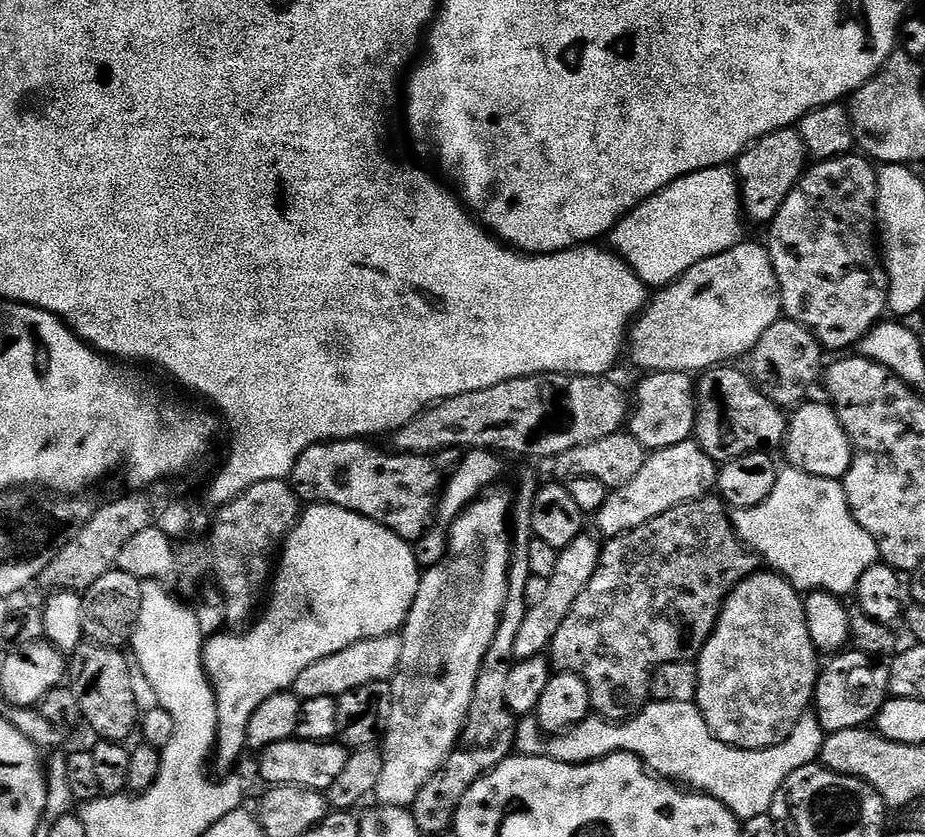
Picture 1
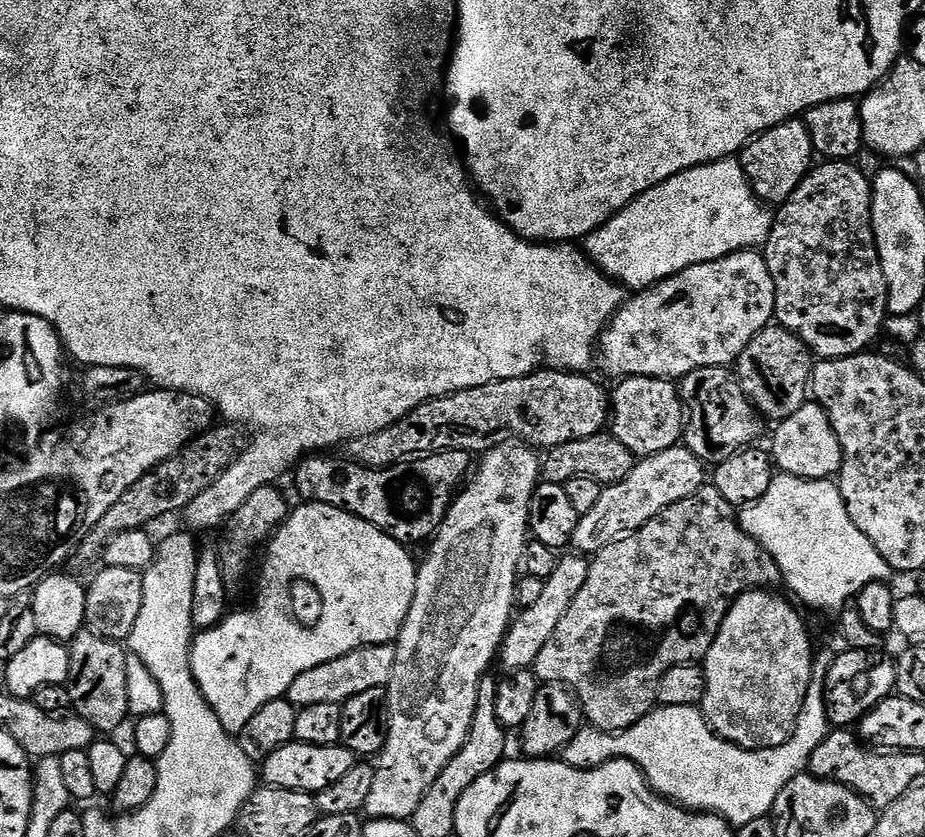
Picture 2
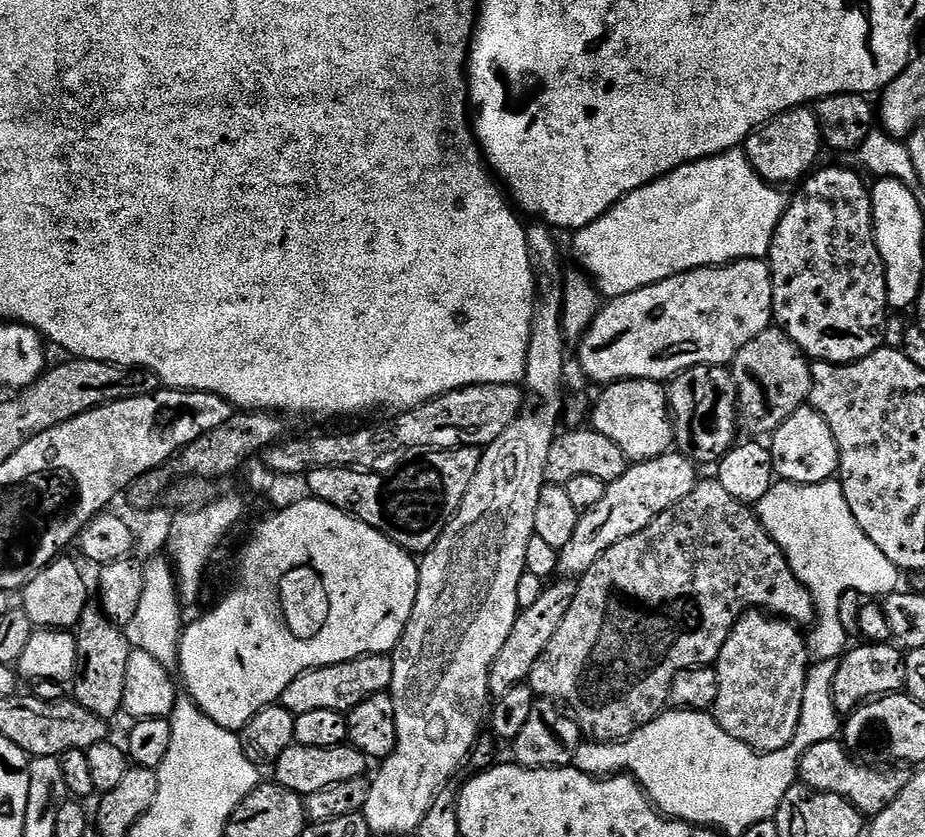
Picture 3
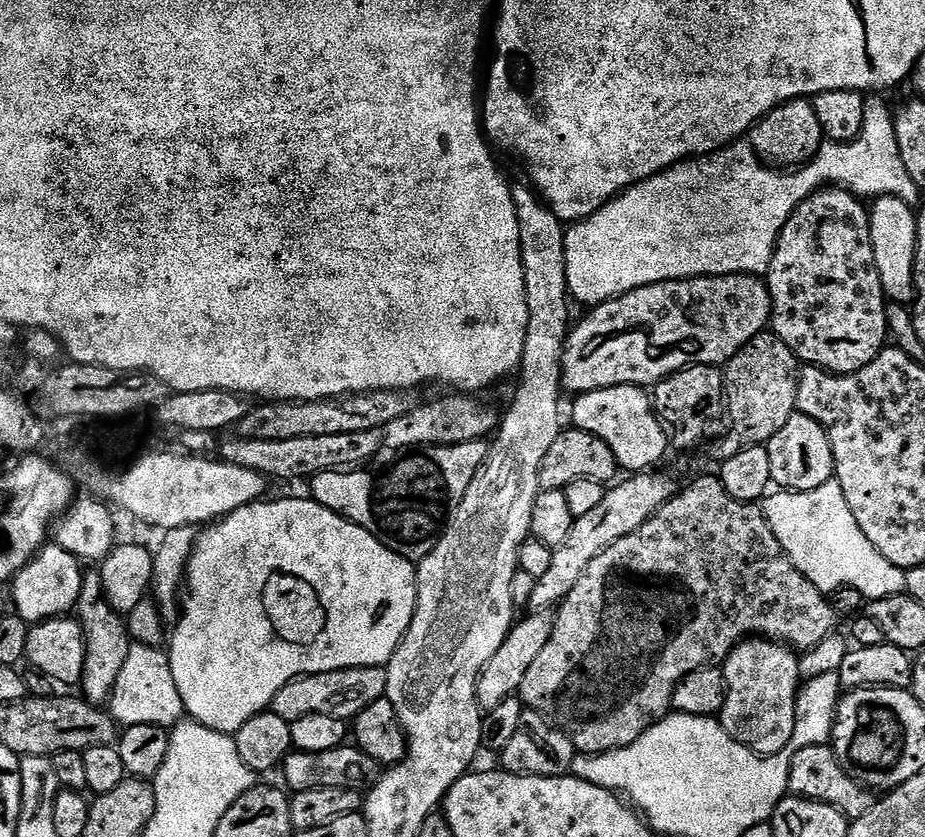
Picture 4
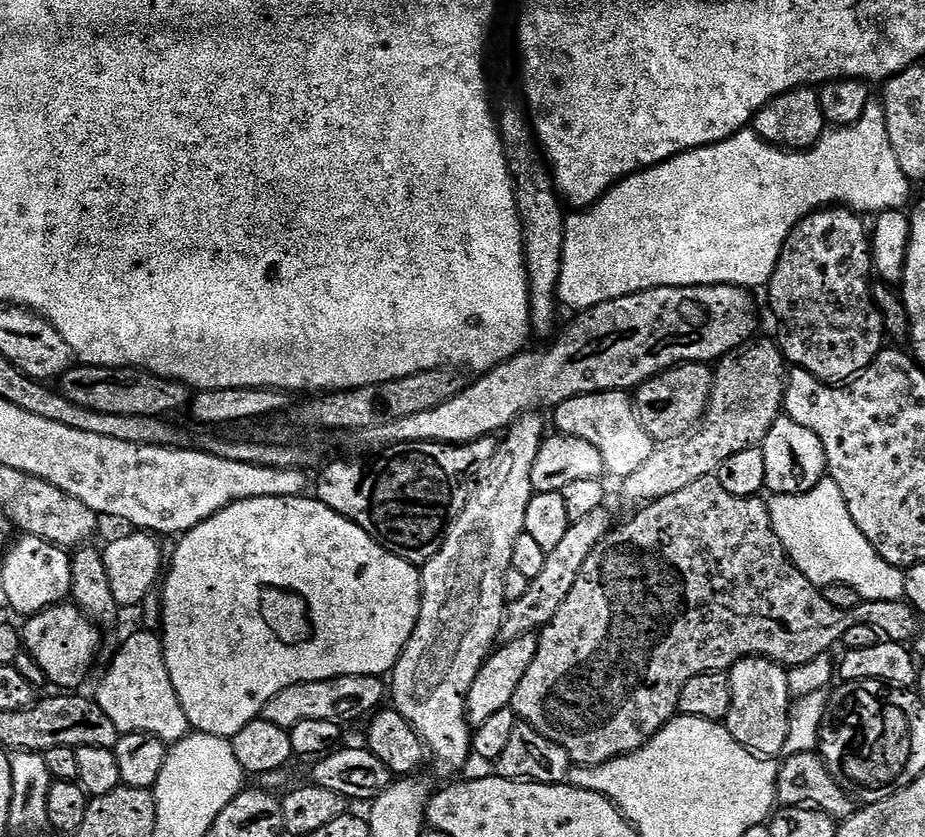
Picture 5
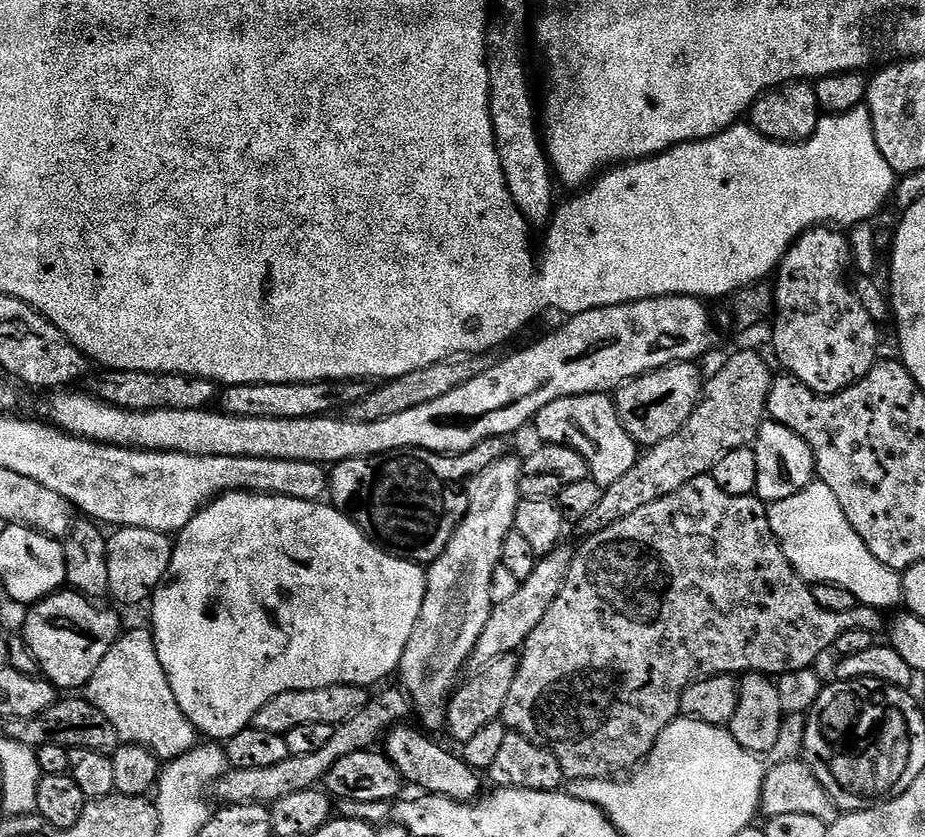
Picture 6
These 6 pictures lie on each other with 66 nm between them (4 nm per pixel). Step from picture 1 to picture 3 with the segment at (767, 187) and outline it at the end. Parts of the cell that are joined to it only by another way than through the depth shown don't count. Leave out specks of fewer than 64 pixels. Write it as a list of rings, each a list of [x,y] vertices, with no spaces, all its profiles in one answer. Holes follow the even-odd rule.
[[[801,106],[783,112],[752,132],[744,141],[742,150],[747,154],[750,166],[754,166],[754,170],[767,184],[785,186],[803,181],[817,167],[816,159],[822,153],[815,111],[811,107]]]

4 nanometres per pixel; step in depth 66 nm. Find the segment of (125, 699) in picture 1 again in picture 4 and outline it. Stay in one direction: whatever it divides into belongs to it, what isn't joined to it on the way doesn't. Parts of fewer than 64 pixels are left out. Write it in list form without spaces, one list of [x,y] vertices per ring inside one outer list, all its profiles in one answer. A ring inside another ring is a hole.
[[[85,571],[82,594],[78,598],[74,612],[84,631],[84,645],[86,646],[84,669],[78,685],[79,691],[89,704],[107,705],[114,690],[114,682],[118,682],[118,674],[123,664],[126,663],[126,654],[130,654],[133,641],[128,635],[125,617],[116,612],[114,606],[110,606],[106,598],[106,590],[102,586],[99,571]]]

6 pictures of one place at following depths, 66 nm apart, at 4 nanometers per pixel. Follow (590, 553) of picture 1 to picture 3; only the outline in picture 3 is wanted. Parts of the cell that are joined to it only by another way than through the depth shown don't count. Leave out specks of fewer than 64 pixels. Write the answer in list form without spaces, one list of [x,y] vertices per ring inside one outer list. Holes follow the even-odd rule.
[[[557,579],[543,589],[541,597],[534,606],[523,609],[516,617],[514,630],[510,630],[510,638],[506,638],[502,650],[498,650],[498,658],[494,658],[492,669],[488,672],[488,690],[493,697],[504,696],[506,690],[512,690],[514,686],[527,681],[528,675],[534,670],[534,662],[542,658],[542,650],[546,650],[562,618],[566,618],[566,610],[570,610],[570,602],[575,593],[576,584],[571,579]]]

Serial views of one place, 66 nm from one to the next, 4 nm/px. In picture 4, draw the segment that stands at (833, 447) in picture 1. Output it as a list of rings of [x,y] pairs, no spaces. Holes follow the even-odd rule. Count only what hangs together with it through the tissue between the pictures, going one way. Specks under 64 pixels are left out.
[[[793,412],[786,426],[782,426],[782,430],[768,440],[766,447],[770,454],[770,478],[777,489],[786,492],[818,490],[818,486],[833,479],[836,467],[828,430],[806,414]]]

